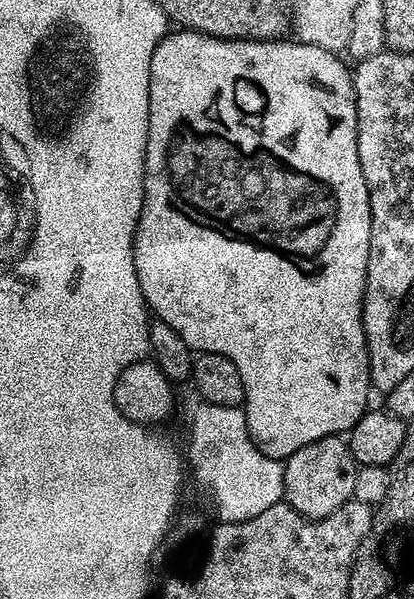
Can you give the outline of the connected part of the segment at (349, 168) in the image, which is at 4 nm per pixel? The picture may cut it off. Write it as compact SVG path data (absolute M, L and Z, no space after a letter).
M177 29L177 30L174 30L174 31L173 31L173 32L172 32L172 33L169 33L169 34L166 34L166 36L165 36L165 38L163 38L163 39L161 39L161 40L160 40L160 41L159 41L159 45L158 45L158 46L157 46L157 48L156 48L156 49L155 49L155 53L154 53L154 54L153 54L153 56L152 56L152 57L151 57L151 73L150 73L150 74L149 74L149 124L148 124L148 125L147 125L147 149L146 149L146 150L145 150L145 192L144 192L144 193L143 193L143 209L142 209L142 210L141 210L141 212L140 212L140 213L139 213L139 221L138 221L138 222L137 222L137 228L136 228L136 229L135 229L135 237L134 237L134 238L133 238L133 256L134 256L134 257L135 257L135 273L136 273L136 274L137 274L137 276L138 276L138 277L139 277L139 285L140 285L140 286L141 286L141 288L142 288L142 289L143 289L143 297L144 297L144 298L145 298L145 304L146 304L146 305L148 305L148 307L149 307L149 309L150 309L150 312L152 312L152 314L153 314L153 315L154 315L154 316L156 316L156 318L157 318L157 319L158 319L158 320L160 320L160 322L163 322L163 323L166 323L166 324L167 324L167 325L171 325L171 329L175 329L175 333L179 333L179 337L183 337L183 341L184 341L184 342L185 342L185 344L186 344L186 345L188 345L188 347L189 347L189 349L190 349L190 351L192 351L192 352L194 352L194 353L219 353L219 354L220 354L220 355L222 355L222 356L223 356L223 357L227 357L227 358L228 358L228 359L229 359L229 360L230 360L230 361L231 361L231 365L235 365L235 369L239 369L239 377L243 377L243 389L244 389L244 390L245 390L245 401L244 401L244 404L243 404L243 410L244 410L244 412L245 412L245 420L246 420L246 421L247 421L247 425L248 425L248 426L249 426L249 432L250 432L250 433L251 433L251 437L252 437L252 438L253 438L253 440L254 440L254 441L255 441L255 445L256 445L256 446L257 446L257 448L258 448L258 449L259 449L259 450L260 450L260 451L262 451L262 452L263 452L263 453L267 453L267 457L271 457L271 458L272 458L272 459L279 459L279 460L282 460L282 461L284 461L284 460L286 460L286 459L290 459L290 458L291 458L291 456L293 456L293 454L294 454L294 453L296 453L296 452L297 452L297 451L298 451L298 450L299 450L299 449L303 449L303 445L311 445L311 441L319 441L319 440L320 440L320 439L322 439L322 438L323 438L323 437L327 437L327 436L328 436L328 435L340 435L340 436L344 436L344 435L345 435L345 434L346 434L346 433L348 433L348 432L350 432L350 431L352 431L352 429L353 429L353 427L354 427L354 426L355 426L355 424L356 424L356 423L357 423L357 422L359 422L359 420L360 420L360 419L362 419L362 417L363 417L363 416L365 416L365 412L366 412L366 410L367 410L367 408L368 408L368 407L369 407L369 406L370 406L370 403L369 403L369 391L370 391L370 392L371 392L371 384L370 384L370 382L369 382L369 350L368 350L368 349L367 349L367 345L366 345L366 344L365 344L365 326L364 326L364 325L363 325L363 317L362 317L362 316L361 316L361 310L362 310L362 309L363 309L363 305L364 305L364 304L365 304L365 282L366 282L366 281L367 281L367 261L368 261L368 260L369 260L369 246L370 246L370 245L371 245L371 205L370 205L370 204L369 204L369 194L368 194L368 193L367 193L367 181L363 181L363 169L362 169L362 168L361 168L361 166L360 166L360 165L359 165L359 149L358 149L358 148L357 148L357 98L356 98L356 97L355 97L355 89L354 89L354 88L353 88L353 80L352 80L352 78L351 78L351 71L350 71L350 68L349 68L349 67L348 67L348 66L347 66L347 67L346 67L346 68L345 68L345 63L346 63L346 60L345 60L345 59L344 59L344 58L342 58L342 59L343 59L343 60L341 60L341 59L340 59L340 58L341 58L341 57L342 57L342 56L341 56L341 55L340 55L340 54L337 54L337 53L334 53L334 52L331 52L331 51L328 51L328 50L327 50L327 49L323 49L323 48L322 48L322 47L320 47L320 46L319 46L319 45L311 45L311 44L310 44L310 43L302 43L302 42L300 42L300 41L292 41L292 42L293 42L293 43L288 43L288 41L287 41L287 40L288 40L288 38L285 38L285 37L282 37L282 38L280 38L280 39L216 39L216 38L215 38L215 37L211 37L211 36L210 36L210 35L204 35L204 34L203 34L203 33L199 33L199 32L198 32L198 31L191 31L191 30L188 30L188 29Z

